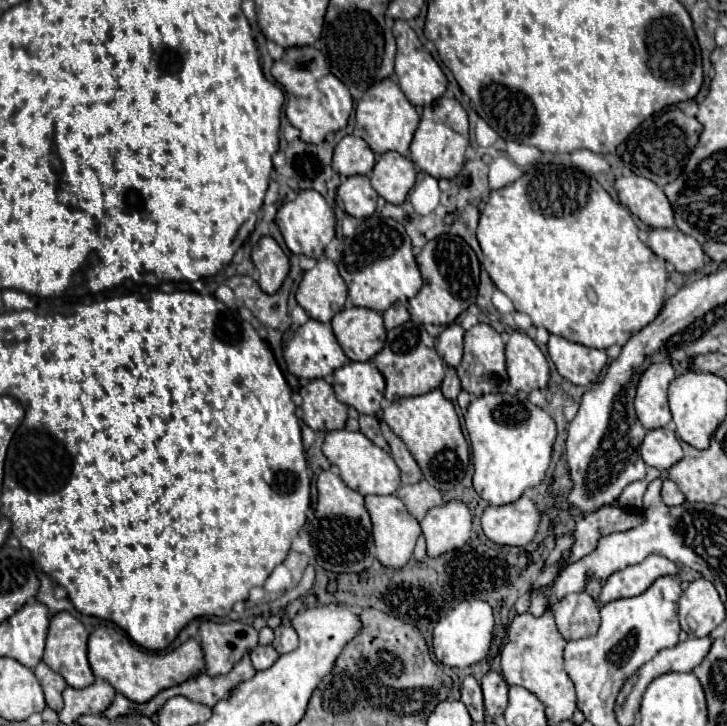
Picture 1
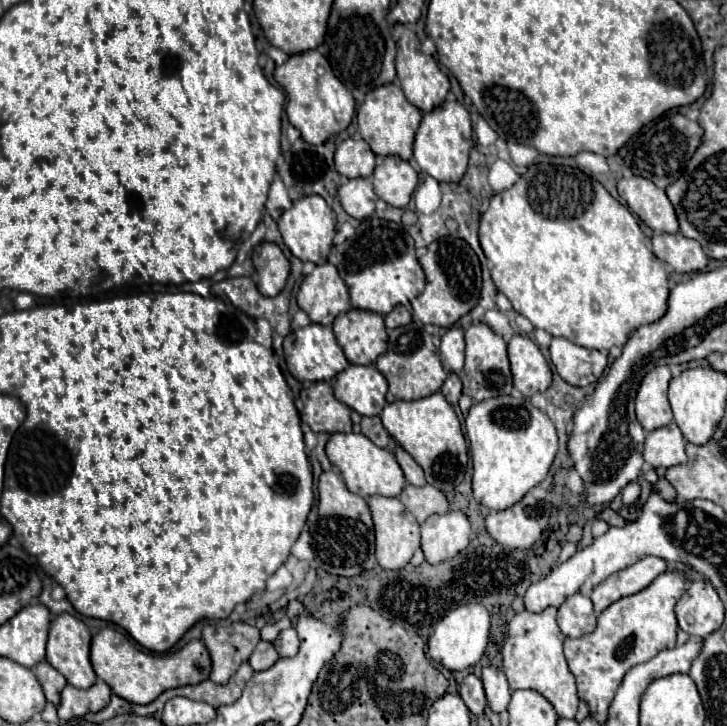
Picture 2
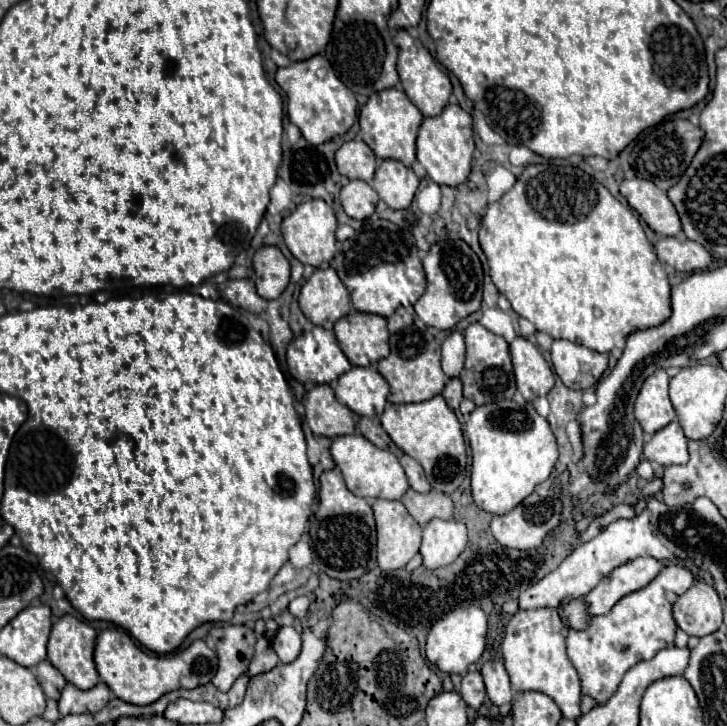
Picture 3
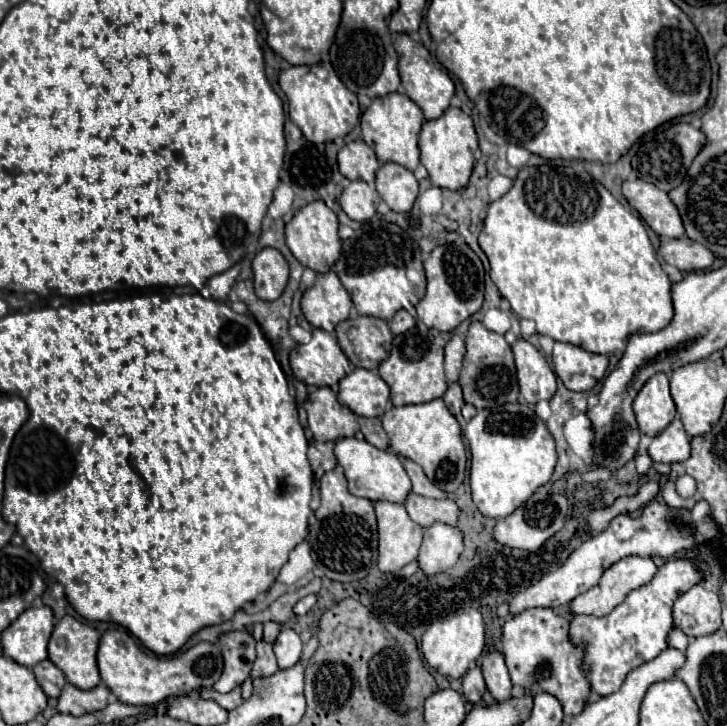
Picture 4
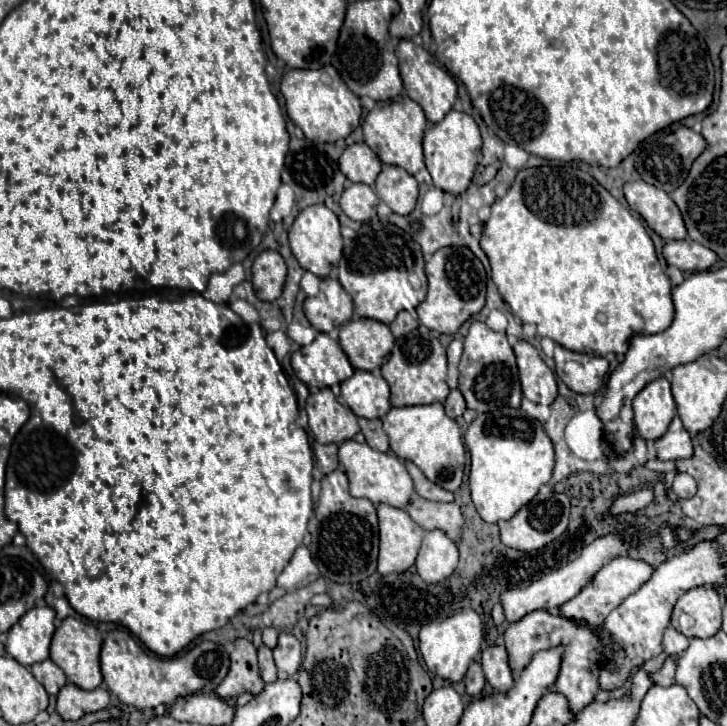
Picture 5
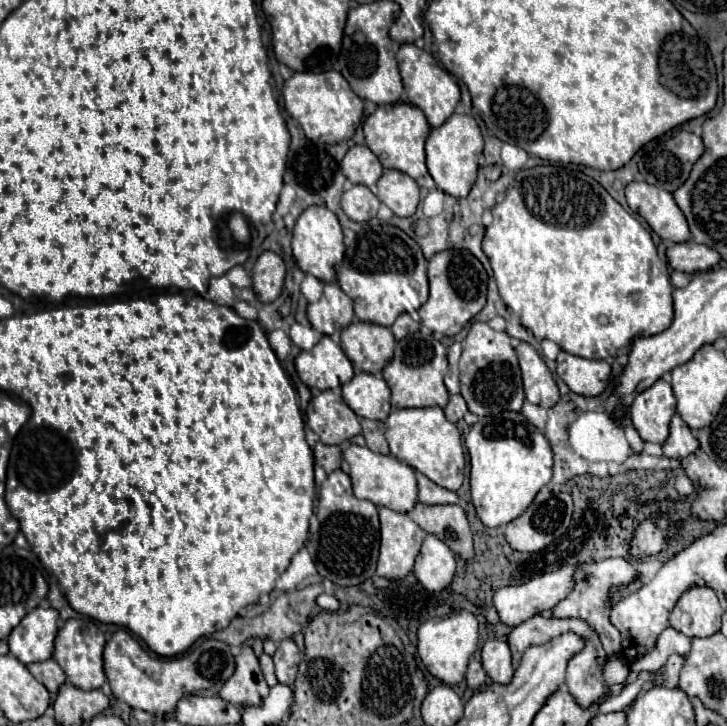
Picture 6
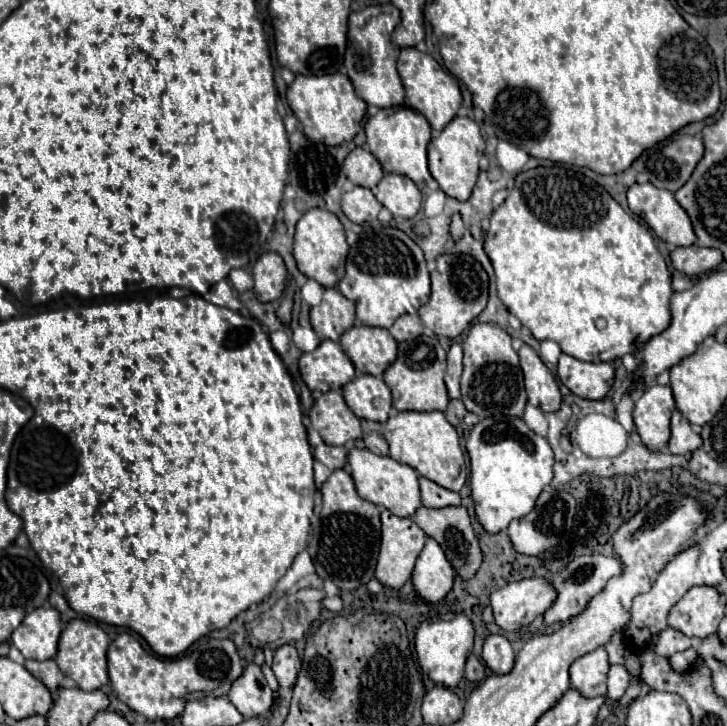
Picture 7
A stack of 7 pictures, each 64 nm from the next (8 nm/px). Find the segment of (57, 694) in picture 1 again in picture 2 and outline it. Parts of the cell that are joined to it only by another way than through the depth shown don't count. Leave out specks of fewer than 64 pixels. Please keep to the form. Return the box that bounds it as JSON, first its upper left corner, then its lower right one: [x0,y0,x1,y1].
[34,662,66,708]

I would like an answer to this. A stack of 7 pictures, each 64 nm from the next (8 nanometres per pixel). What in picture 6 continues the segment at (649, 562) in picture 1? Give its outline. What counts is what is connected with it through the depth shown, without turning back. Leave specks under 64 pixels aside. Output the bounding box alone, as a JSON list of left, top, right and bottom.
[554,558,642,660]

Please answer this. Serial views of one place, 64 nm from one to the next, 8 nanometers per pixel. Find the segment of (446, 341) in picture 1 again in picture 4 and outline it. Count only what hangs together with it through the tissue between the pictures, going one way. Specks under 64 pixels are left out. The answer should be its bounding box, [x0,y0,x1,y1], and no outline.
[444,334,466,384]

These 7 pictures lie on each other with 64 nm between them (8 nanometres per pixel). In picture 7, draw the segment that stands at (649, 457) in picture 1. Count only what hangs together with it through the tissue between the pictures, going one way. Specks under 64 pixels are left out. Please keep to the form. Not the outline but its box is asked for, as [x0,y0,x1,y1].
[668,410,702,454]

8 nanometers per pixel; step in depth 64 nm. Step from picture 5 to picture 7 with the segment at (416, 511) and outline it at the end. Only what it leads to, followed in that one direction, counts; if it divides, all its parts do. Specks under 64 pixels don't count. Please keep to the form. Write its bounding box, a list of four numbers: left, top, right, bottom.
[412,506,482,580]

